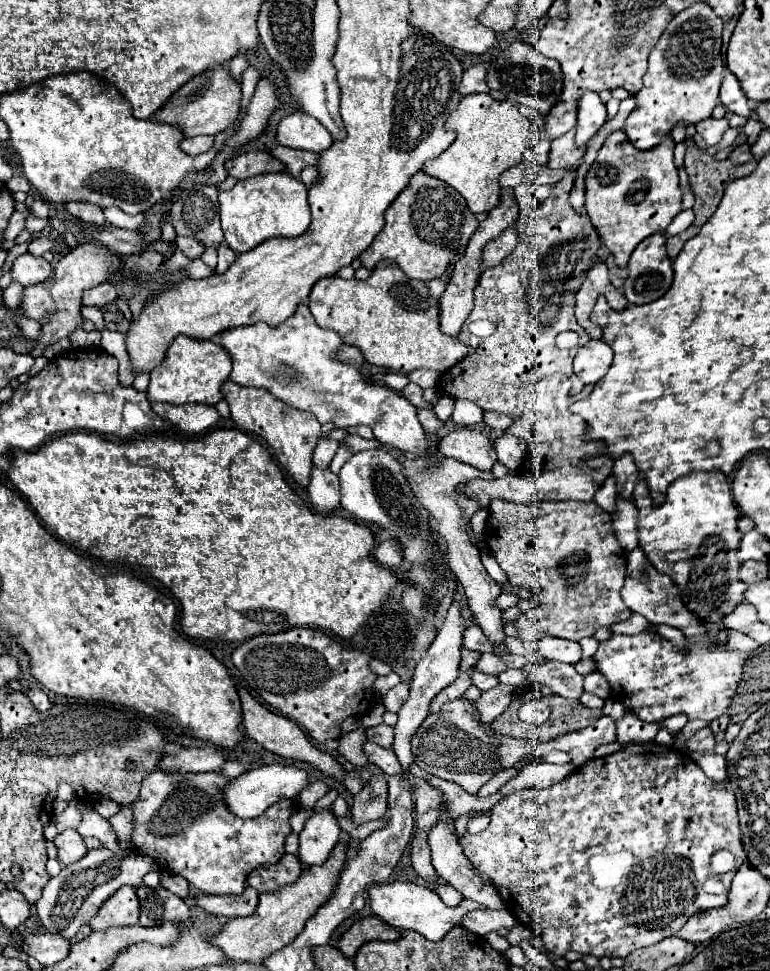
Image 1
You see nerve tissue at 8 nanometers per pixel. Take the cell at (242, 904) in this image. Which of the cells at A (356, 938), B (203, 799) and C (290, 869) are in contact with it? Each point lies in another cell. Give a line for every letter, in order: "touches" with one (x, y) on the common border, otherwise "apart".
A: apart
B: touches (226, 893)
C: touches (253, 888)

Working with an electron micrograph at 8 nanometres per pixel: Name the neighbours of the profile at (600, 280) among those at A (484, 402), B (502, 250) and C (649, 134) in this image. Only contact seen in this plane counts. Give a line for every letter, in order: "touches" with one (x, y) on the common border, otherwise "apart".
A: touches (575, 303)
B: apart
C: apart

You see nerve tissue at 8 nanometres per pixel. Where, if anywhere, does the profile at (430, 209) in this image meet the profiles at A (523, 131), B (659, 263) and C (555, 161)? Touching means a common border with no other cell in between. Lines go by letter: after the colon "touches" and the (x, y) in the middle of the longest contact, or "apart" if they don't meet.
A: touches (450, 186)
B: apart
C: apart

